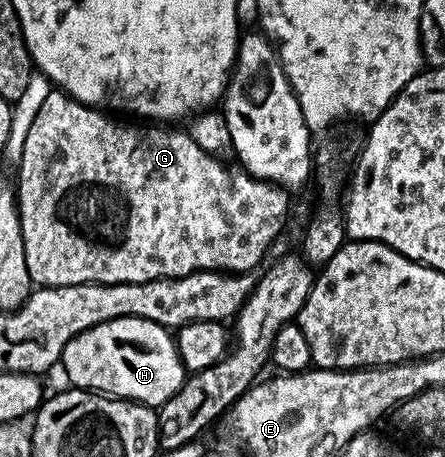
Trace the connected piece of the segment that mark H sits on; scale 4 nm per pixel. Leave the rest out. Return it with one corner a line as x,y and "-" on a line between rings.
134,316
115,318
83,330
83,334
67,342
59,364
65,367
72,387
136,400
154,410
160,409
183,386
187,375
174,333
162,324

